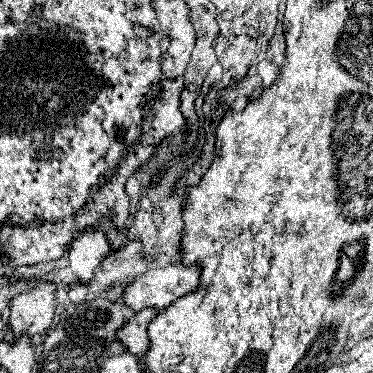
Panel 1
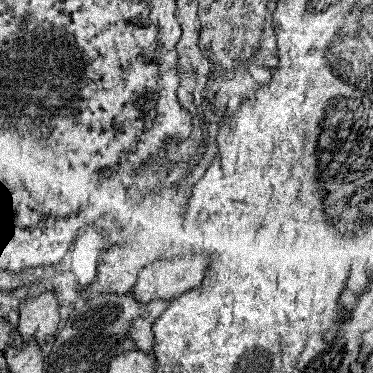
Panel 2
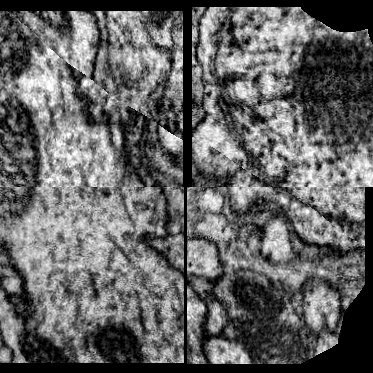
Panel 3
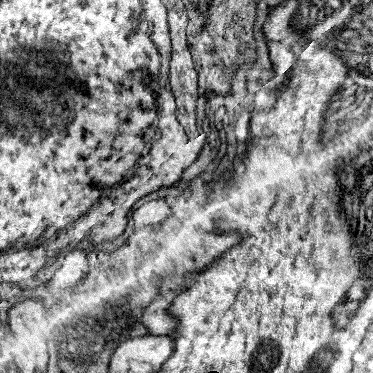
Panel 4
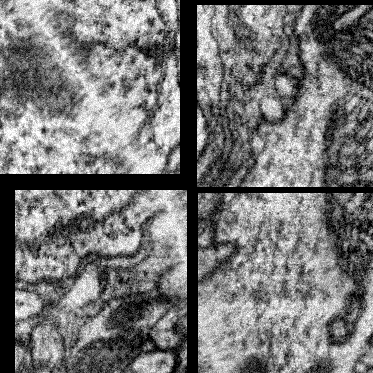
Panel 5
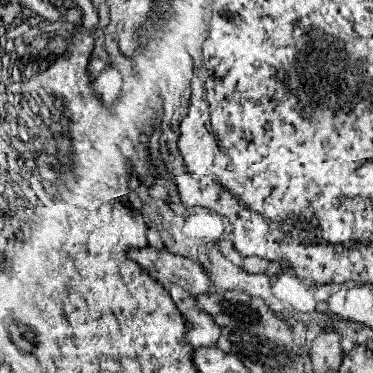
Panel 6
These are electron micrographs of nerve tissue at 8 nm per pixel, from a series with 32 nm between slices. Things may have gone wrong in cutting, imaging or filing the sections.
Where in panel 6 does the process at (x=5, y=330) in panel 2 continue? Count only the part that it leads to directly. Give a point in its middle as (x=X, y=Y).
(x=361, y=363)

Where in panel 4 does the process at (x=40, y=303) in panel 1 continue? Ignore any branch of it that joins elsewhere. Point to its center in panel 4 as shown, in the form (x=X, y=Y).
(x=28, y=319)

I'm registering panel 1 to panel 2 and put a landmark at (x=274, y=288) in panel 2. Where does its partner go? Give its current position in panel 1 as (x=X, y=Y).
(x=267, y=286)

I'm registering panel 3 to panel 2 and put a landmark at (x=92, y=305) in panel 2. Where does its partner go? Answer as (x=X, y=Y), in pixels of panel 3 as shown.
(x=266, y=287)

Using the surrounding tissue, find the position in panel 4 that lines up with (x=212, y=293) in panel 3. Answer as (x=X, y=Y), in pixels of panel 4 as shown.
(x=156, y=295)

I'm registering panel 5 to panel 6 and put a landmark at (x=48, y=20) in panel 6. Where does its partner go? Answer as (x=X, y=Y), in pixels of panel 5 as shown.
(x=347, y=28)

